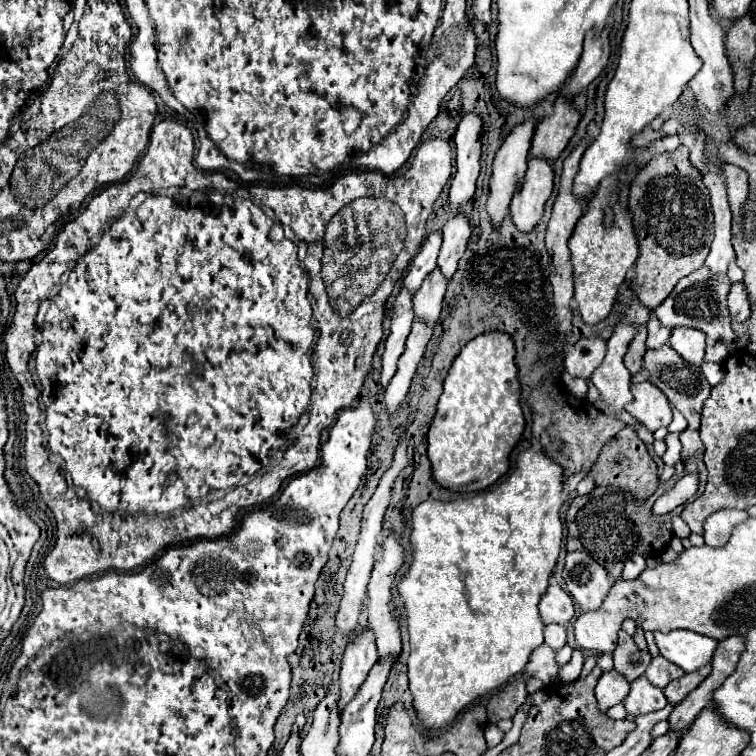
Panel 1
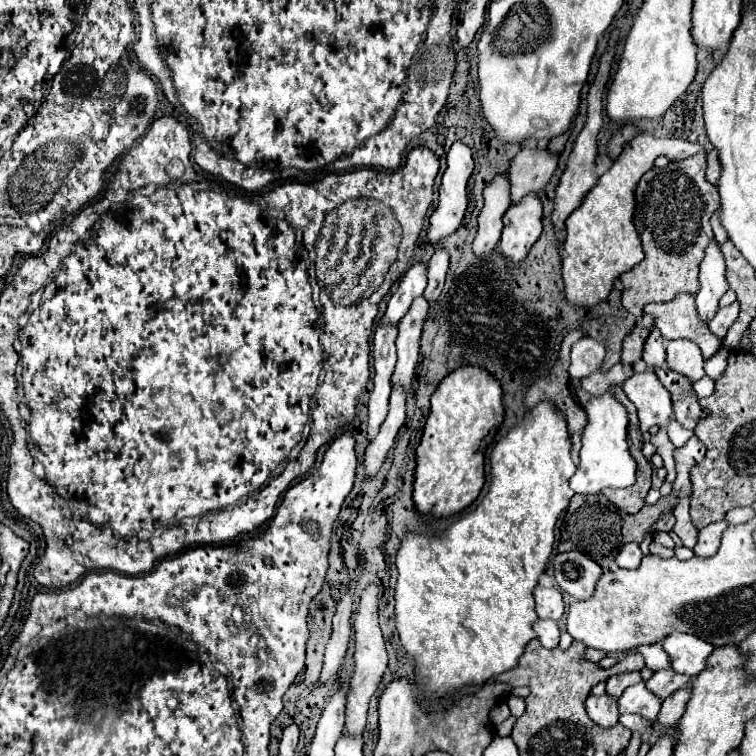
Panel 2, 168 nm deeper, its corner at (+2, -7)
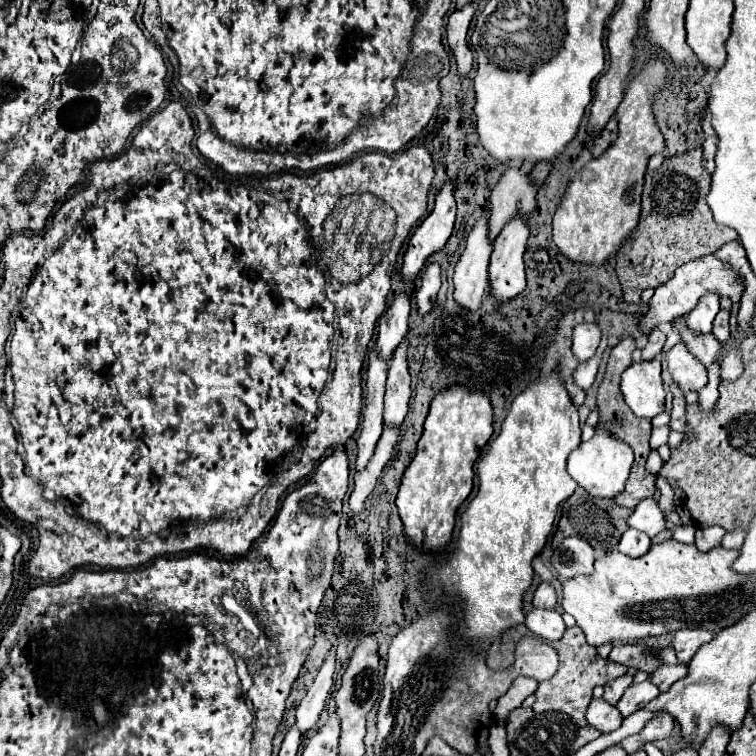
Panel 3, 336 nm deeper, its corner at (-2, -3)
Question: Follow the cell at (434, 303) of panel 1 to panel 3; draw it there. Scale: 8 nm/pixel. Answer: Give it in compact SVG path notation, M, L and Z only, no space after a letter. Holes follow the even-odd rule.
M404 340L392 356L386 396L384 396L384 424L400 426L408 414L408 402L412 396L410 370L408 370L408 340Z

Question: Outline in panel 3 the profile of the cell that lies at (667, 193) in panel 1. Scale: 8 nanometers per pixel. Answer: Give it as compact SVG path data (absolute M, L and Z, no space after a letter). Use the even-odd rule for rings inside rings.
M692 148L684 154L670 156L664 160L664 164L658 170L646 172L644 194L642 194L642 214L640 214L638 228L634 230L632 238L620 248L616 256L616 274L622 284L624 302L640 304L640 294L646 288L658 288L666 284L666 280L674 276L674 268L680 268L682 264L690 260L698 260L706 254L714 254L726 242L736 238L734 230L720 230L720 226L714 222L706 202L708 192L710 192L710 174L702 166L702 148Z

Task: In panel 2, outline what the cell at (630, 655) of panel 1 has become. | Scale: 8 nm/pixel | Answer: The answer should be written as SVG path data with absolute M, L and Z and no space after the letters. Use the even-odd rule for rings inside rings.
M626 672L622 676L612 676L606 682L606 694L612 696L612 698L620 698L622 692L636 682L640 682L640 672Z

